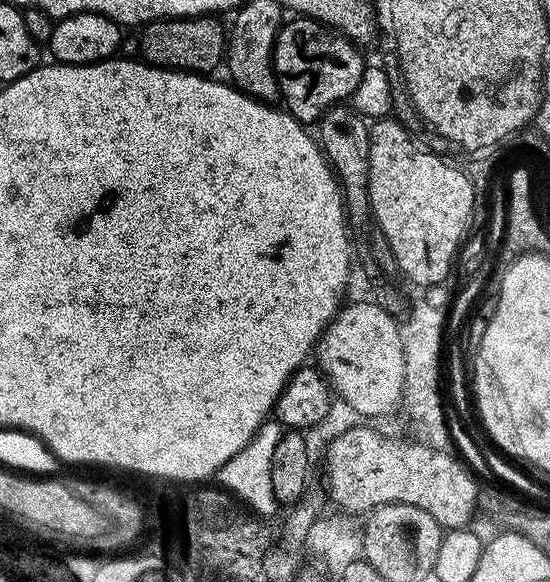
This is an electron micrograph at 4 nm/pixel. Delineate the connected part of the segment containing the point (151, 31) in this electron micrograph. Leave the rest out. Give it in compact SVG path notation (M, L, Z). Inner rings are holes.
M203 16L200 18L164 18L151 22L141 31L143 34L140 34L141 57L149 65L162 66L166 70L188 70L192 74L209 75L217 66L219 69L224 62L224 47L228 34L218 21L217 17Z

